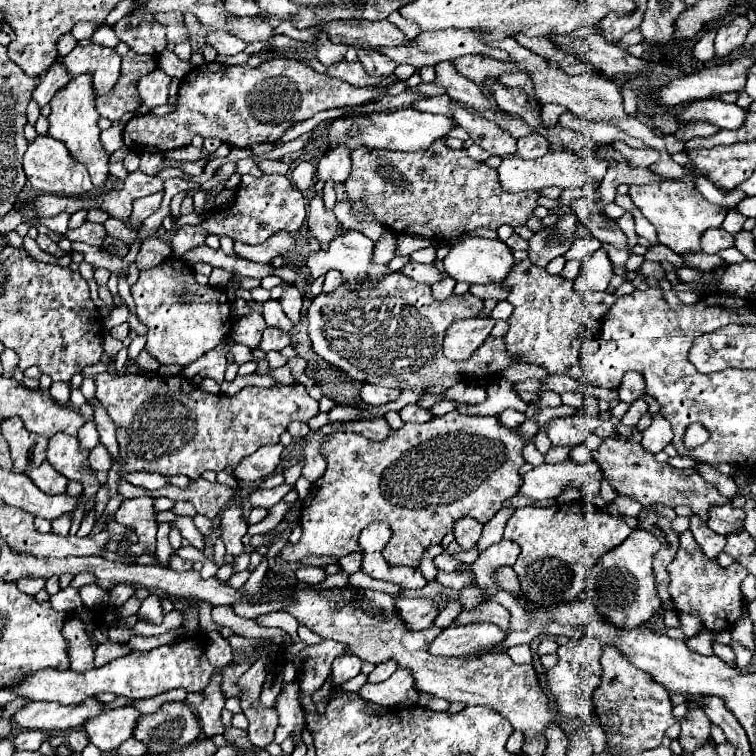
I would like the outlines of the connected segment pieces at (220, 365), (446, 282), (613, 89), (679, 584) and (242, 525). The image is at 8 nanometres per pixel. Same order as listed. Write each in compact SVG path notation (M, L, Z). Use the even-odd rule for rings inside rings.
M230 337L220 345L207 352L201 358L182 369L182 374L186 378L193 378L200 375L205 378L213 378L221 384L225 380L225 371L227 367L226 354L235 341Z
M447 276L440 282L432 285L431 290L438 300L445 300L452 294L455 284L456 281Z
M505 38L505 40L499 40L497 44L493 42L493 46L507 50L511 54L511 60L517 62L525 72L529 72L541 104L547 104L547 102L561 104L561 106L569 108L573 114L577 114L579 118L593 120L593 122L615 122L619 118L629 118L629 114L623 108L623 96L619 92L619 86L615 82L611 82L609 78L603 78L603 74L589 72L589 74L581 74L581 76L567 76L557 66L551 68L541 56L523 48L519 42L515 42L515 38Z
M687 530L679 536L679 548L671 564L667 566L669 572L669 596L679 614L693 614L701 618L701 624L711 632L733 630L735 622L741 618L745 608L745 598L741 592L741 582L749 576L749 570L739 562L733 562L727 568L719 568L717 562L703 556L693 534Z
M229 504L221 514L221 536L227 546L227 554L237 558L243 552L243 534L247 533L249 525L241 518L239 504Z

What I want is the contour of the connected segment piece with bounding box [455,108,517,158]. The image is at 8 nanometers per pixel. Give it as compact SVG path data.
M459 108L455 112L455 122L459 126L463 126L471 140L475 144L479 144L483 150L487 150L489 154L497 154L497 156L511 156L517 148L515 148L515 138L511 138L505 130L501 130L495 122L489 122L485 118L473 116L469 110Z

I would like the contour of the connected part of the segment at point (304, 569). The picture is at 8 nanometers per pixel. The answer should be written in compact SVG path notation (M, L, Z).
M301 566L297 572L295 572L297 580L305 582L305 584L319 584L325 580L325 570L323 568L317 568L317 566Z

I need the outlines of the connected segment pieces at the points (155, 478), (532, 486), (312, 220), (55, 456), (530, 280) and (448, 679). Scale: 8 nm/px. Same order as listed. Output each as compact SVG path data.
M125 474L125 480L135 486L143 486L147 490L157 490L169 484L169 478L163 474Z
M595 460L587 464L577 462L561 462L561 464L541 464L527 474L523 474L523 484L519 488L521 496L529 496L533 500L547 500L553 502L559 492L569 486L583 486L589 478L603 478Z
M315 196L309 202L307 222L309 222L309 228L315 232L315 236L317 236L317 240L319 240L321 246L327 246L331 242L331 238L335 238L337 232L339 232L337 230L339 222L337 222L335 214L325 208L321 196Z
M55 434L55 438L49 438L47 446L47 462L69 480L77 480L83 484L83 493L74 512L69 535L76 535L82 522L84 507L89 498L93 498L99 490L99 482L93 474L93 470L83 470L87 464L87 452L81 452L79 440L75 436L67 434Z
M529 260L513 264L509 276L501 282L503 288L509 288L507 302L513 304L509 330L505 334L505 346L511 358L539 364L549 374L565 374L573 380L581 378L579 348L585 340L591 340L595 334L599 334L603 316L617 298L607 290L579 294L573 290L573 284L573 280L553 276L545 268L539 268Z
M303 588L295 590L295 604L285 608L299 624L311 628L323 638L337 640L349 648L351 654L359 656L363 662L381 664L389 658L399 662L399 668L409 668L415 676L415 688L427 694L445 698L449 702L463 702L465 706L487 706L499 712L505 720L511 722L513 730L525 736L525 742L531 742L533 736L545 736L551 724L557 724L557 718L551 710L549 696L539 684L539 676L533 664L515 664L505 652L483 654L477 658L445 658L427 654L429 642L441 632L437 626L413 632L407 630L401 622L395 600L389 594L375 590L315 590Z

